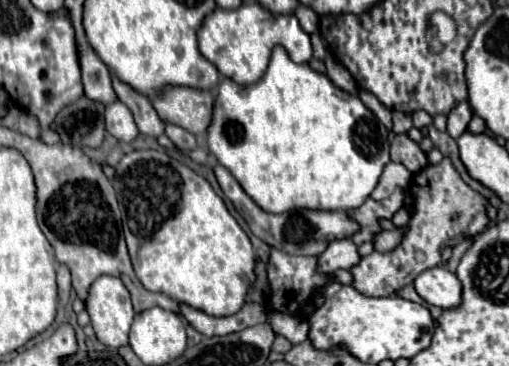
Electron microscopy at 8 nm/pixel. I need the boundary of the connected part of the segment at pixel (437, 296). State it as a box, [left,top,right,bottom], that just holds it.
[413,267,461,309]

